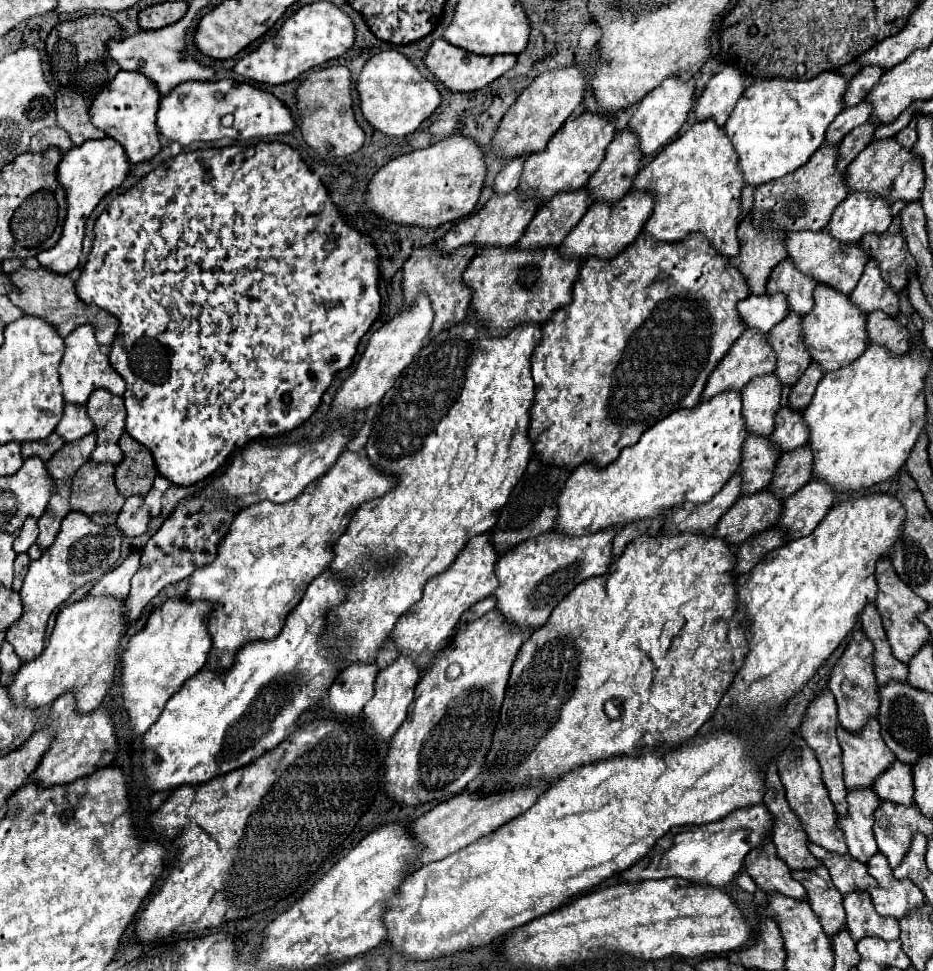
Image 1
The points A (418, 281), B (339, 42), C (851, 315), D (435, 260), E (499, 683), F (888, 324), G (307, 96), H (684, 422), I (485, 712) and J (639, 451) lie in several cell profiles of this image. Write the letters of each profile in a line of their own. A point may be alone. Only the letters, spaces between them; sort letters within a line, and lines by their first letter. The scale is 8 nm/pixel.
A D
B
C
E I
F
G
H J

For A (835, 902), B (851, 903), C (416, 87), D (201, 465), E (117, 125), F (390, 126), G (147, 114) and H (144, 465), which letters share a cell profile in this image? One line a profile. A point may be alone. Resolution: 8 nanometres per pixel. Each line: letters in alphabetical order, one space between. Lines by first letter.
A
B
C F
D
E G
H

